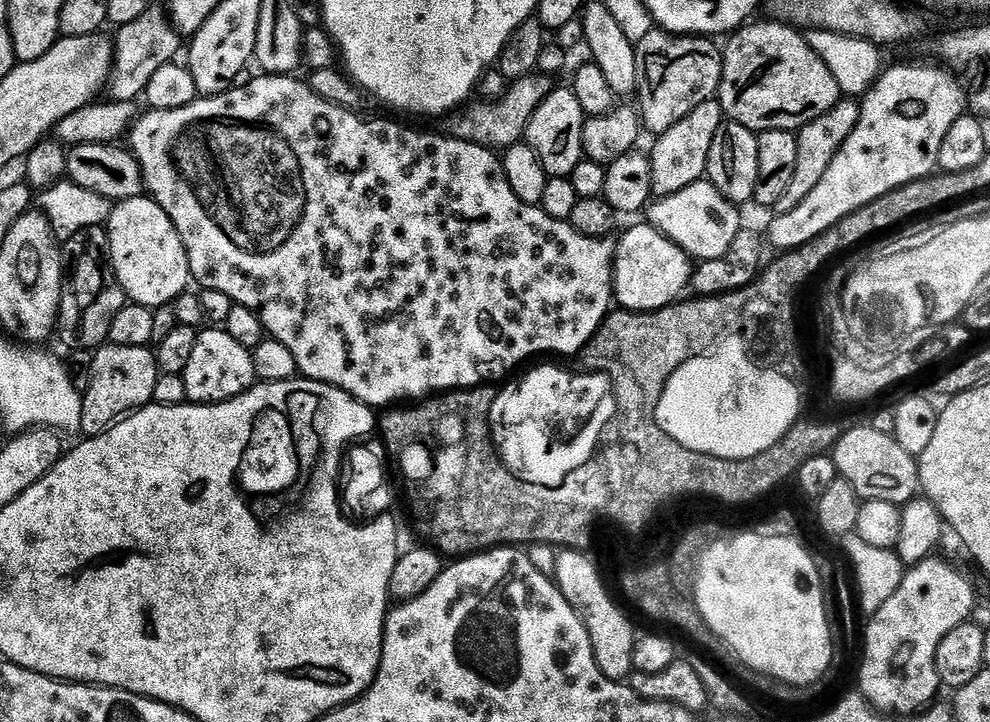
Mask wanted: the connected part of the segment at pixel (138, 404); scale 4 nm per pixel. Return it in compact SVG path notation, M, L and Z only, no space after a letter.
M105 343L95 349L92 360L92 377L88 380L88 389L83 389L84 405L82 406L82 422L79 431L91 438L102 434L112 427L117 420L146 408L152 403L154 386L161 376L156 365L156 354L151 347L118 346Z

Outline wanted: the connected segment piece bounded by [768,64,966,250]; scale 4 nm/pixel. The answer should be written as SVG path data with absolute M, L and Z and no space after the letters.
M896 64L893 68L885 67L881 71L872 89L865 92L859 101L858 126L854 126L850 138L842 142L838 154L834 154L834 162L826 166L822 182L818 182L818 186L814 186L814 190L810 190L810 194L806 194L806 198L802 198L802 202L794 206L794 210L771 217L768 240L776 250L802 246L818 234L830 230L830 226L834 226L854 210L882 198L882 194L890 194L890 190L906 186L937 171L942 138L946 138L950 126L954 126L954 122L958 122L958 118L966 112L966 88L961 77L955 71L941 67L936 64Z

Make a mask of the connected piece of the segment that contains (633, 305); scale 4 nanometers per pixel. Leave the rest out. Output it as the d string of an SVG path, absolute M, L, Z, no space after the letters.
M647 222L622 232L619 233L620 241L615 241L612 258L615 303L630 312L653 312L675 304L685 295L690 284L690 257Z

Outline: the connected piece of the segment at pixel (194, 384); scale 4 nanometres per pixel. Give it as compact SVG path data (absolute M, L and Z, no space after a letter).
M223 327L207 328L198 331L198 342L194 342L194 351L183 375L188 400L193 404L220 404L223 400L233 400L257 383L250 349L230 338Z

